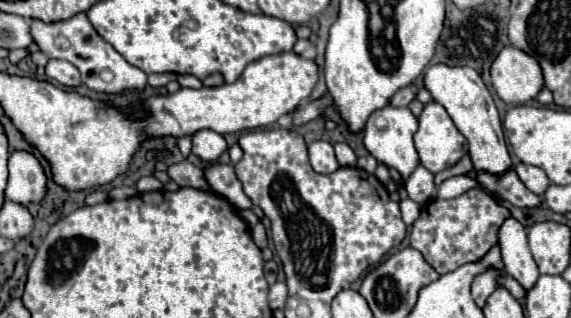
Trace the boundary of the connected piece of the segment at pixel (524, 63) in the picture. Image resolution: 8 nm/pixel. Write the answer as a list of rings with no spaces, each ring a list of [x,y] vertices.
[[[512,45],[498,53],[490,69],[490,77],[498,97],[514,105],[524,105],[536,99],[544,87],[540,63]]]

